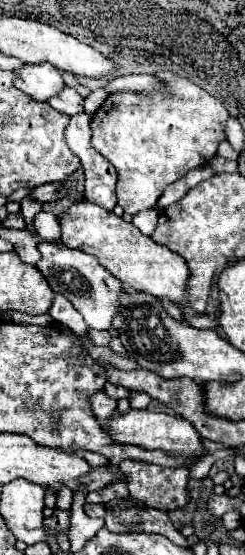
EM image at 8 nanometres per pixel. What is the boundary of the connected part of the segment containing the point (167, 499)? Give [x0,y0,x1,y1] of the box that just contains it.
[121,462,189,512]

